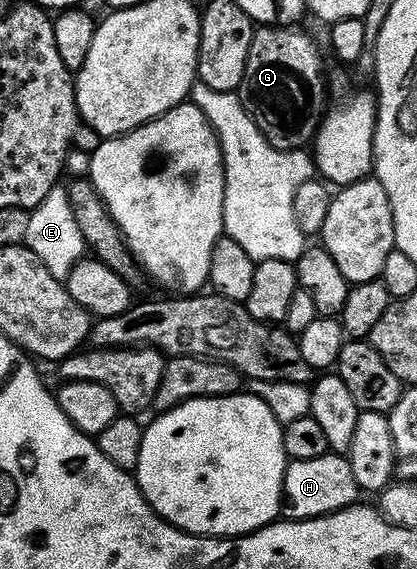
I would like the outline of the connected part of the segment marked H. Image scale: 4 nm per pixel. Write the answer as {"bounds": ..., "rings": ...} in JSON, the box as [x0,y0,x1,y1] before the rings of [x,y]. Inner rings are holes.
{"bounds":[281,450,361,520],"rings":[[[329,450],[321,458],[305,458],[288,463],[283,475],[281,512],[288,520],[308,520],[349,508],[360,496],[361,489],[357,478],[353,478],[350,459]]]}

